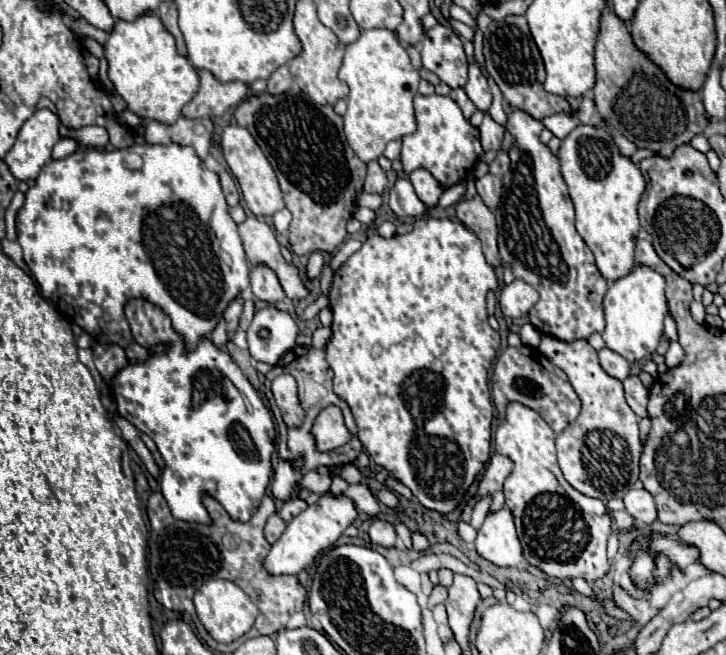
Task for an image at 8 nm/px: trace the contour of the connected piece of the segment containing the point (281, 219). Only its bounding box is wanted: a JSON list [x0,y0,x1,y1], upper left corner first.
[273,209,291,233]

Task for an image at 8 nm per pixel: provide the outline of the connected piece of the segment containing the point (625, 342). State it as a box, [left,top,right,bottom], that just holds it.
[603,265,669,363]

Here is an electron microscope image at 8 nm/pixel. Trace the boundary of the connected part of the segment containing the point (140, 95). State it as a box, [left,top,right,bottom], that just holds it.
[105,13,199,123]

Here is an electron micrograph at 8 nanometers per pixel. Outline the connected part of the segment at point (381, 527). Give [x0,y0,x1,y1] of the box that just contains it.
[369,519,397,547]

